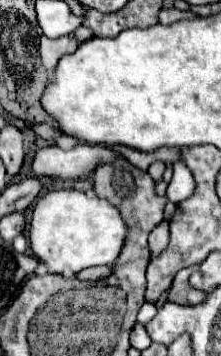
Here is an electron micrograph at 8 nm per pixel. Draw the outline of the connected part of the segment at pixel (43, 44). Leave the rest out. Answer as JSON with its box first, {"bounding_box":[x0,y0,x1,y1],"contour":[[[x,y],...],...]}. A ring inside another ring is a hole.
{"bounding_box":[40,36,80,74],"contour":[[[42,36],[40,38],[40,56],[42,56],[42,64],[48,70],[48,74],[52,74],[58,60],[64,54],[70,54],[72,50],[76,50],[78,44],[80,42],[76,38],[72,38],[72,36],[62,36],[62,38],[54,38],[54,40]]]}

